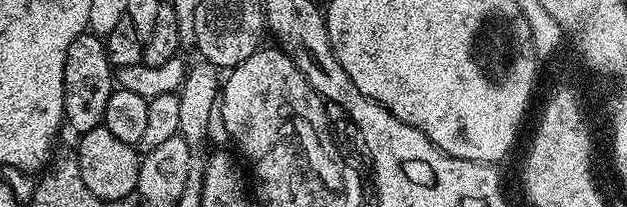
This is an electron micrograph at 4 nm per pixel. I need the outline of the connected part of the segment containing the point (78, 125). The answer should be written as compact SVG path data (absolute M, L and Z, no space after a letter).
M91 31L78 34L66 51L64 64L64 119L67 128L72 128L76 135L101 128L113 88L114 67L108 58L105 38Z

